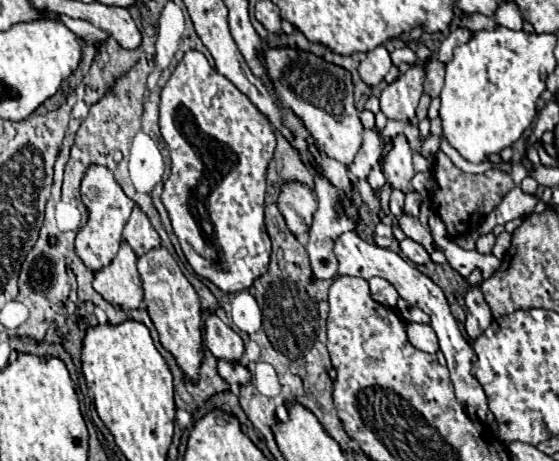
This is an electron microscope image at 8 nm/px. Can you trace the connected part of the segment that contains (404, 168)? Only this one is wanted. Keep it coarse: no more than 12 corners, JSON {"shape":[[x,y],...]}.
{"shape":[[404,133],[392,137],[384,175],[394,189],[412,189],[412,151]]}

